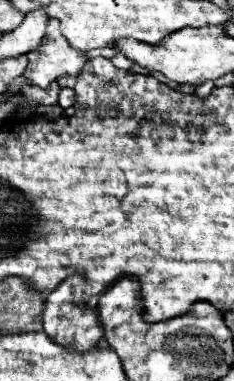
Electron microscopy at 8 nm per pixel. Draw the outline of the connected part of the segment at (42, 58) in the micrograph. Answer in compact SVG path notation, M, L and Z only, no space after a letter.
M56 19L48 21L46 37L42 39L42 45L38 49L32 49L26 53L28 67L22 75L30 85L38 85L46 89L54 79L62 75L78 75L88 61L84 53L78 53L72 49L60 33L60 23Z

